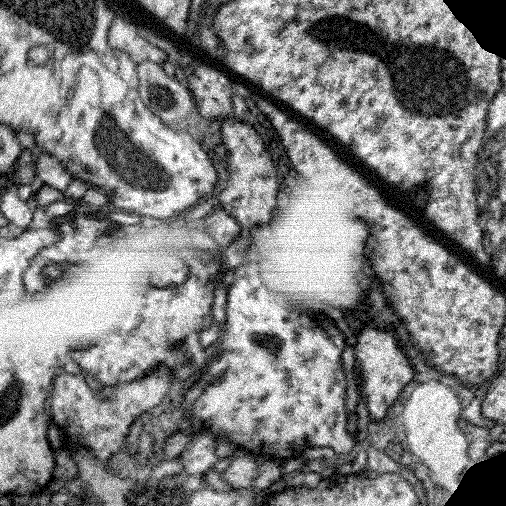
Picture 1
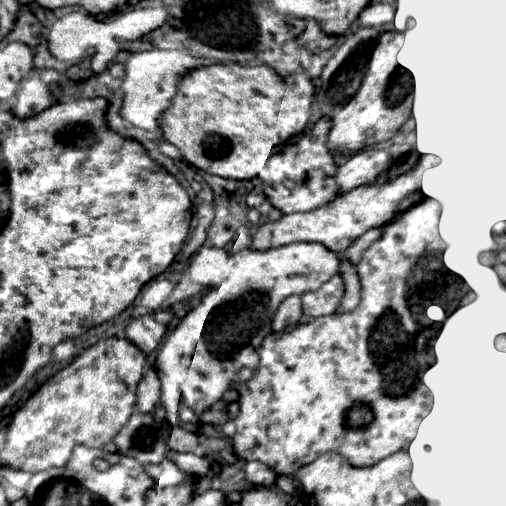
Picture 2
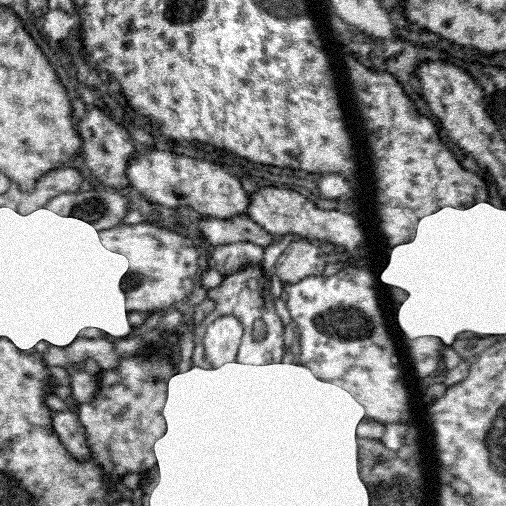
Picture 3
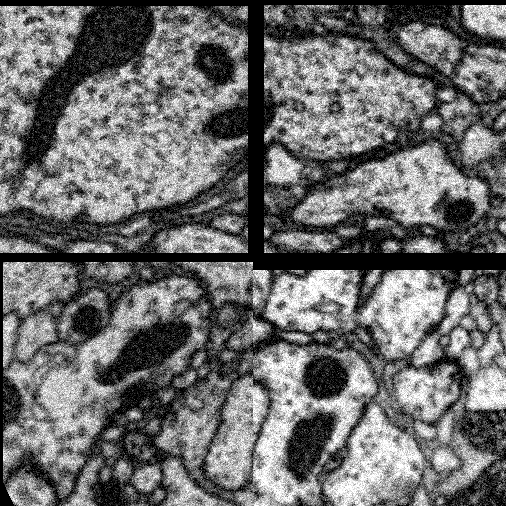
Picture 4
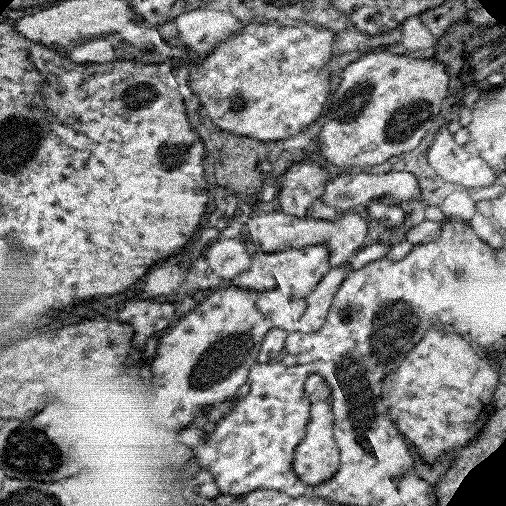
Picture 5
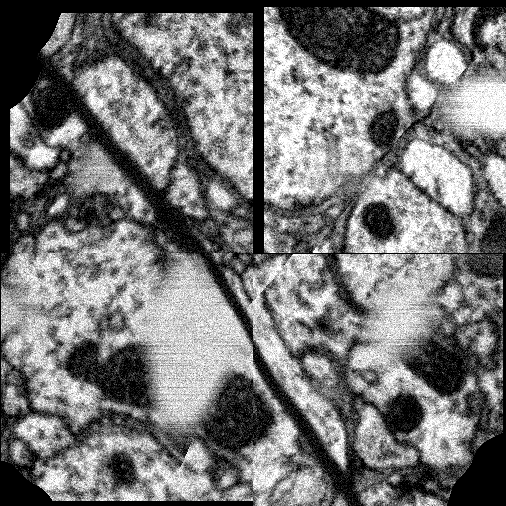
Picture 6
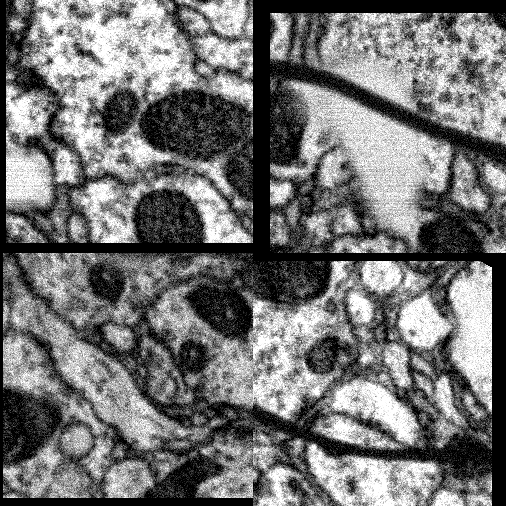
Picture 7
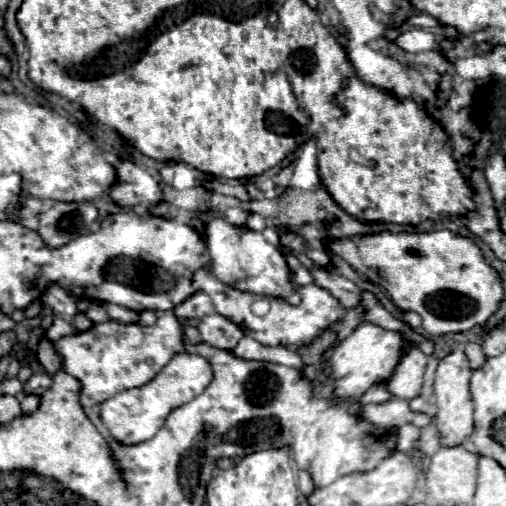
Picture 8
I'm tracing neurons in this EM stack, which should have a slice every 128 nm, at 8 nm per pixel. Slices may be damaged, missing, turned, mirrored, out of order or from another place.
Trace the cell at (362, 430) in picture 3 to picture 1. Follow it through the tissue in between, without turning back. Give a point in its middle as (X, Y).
(196, 458)

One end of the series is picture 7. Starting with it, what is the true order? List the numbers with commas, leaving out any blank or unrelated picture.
7, 6, 2, 5, 8, 4, 1, 3

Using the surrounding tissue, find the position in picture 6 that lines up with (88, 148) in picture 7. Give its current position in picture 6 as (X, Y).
(45, 378)

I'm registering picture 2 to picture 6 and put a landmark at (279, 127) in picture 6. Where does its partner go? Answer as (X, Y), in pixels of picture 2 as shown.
(101, 243)

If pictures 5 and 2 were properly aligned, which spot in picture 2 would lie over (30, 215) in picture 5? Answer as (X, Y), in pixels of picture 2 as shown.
(18, 265)

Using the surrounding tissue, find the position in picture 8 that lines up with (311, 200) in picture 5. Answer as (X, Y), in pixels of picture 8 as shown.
(325, 281)

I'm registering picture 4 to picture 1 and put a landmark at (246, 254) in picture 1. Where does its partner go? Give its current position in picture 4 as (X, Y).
(261, 288)

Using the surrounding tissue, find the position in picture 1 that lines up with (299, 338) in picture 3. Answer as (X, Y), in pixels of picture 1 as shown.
(222, 333)

